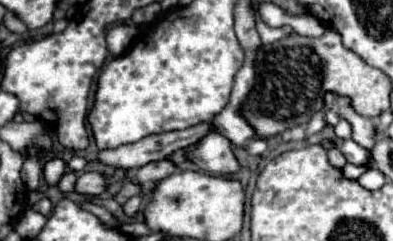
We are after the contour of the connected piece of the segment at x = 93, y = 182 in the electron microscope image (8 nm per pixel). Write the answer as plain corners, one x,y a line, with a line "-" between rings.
93,171
83,173
79,175
73,191
79,195
87,195
87,197
99,197
105,191
105,179
101,173
93,173

